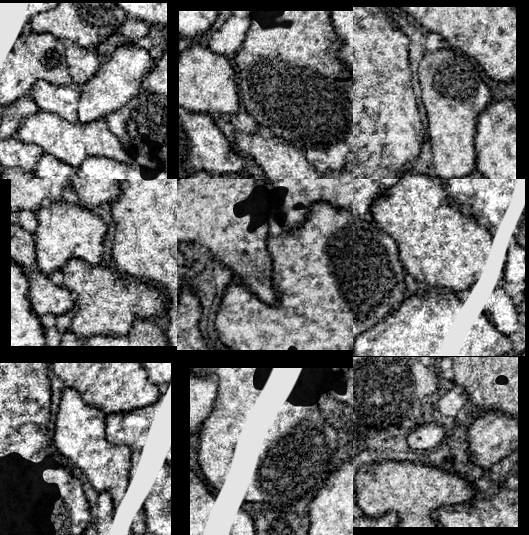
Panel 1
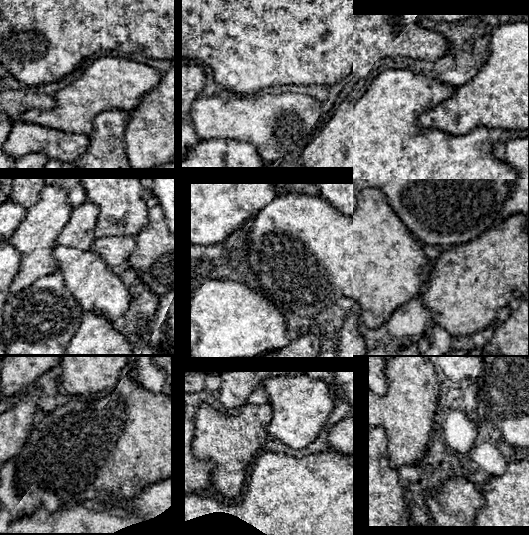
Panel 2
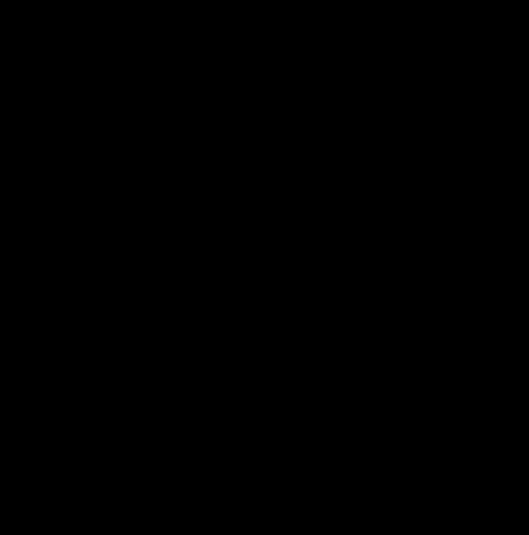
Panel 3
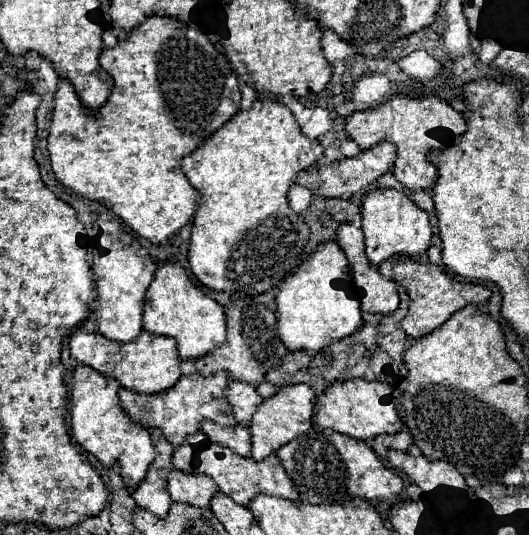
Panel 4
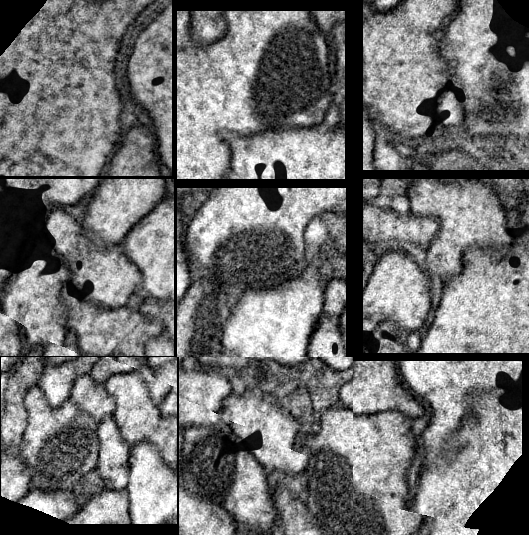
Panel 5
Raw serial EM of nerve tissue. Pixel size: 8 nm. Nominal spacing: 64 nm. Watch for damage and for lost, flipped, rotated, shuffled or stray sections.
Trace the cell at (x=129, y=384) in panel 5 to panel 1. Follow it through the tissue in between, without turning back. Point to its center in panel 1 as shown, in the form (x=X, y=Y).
(x=71, y=142)

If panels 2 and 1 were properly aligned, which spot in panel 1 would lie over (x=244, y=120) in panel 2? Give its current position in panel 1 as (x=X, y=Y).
(x=451, y=122)

